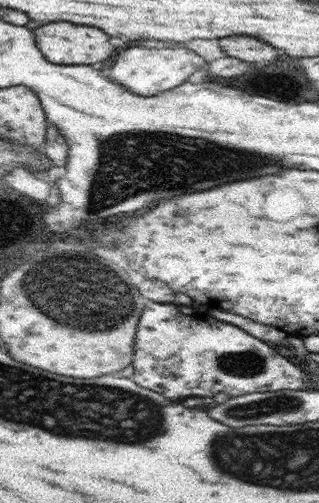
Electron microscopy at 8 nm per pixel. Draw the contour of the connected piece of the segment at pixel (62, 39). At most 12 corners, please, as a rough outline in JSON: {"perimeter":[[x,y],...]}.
{"perimeter":[[55,21],[35,31],[57,65],[99,66],[115,51],[109,35]]}

